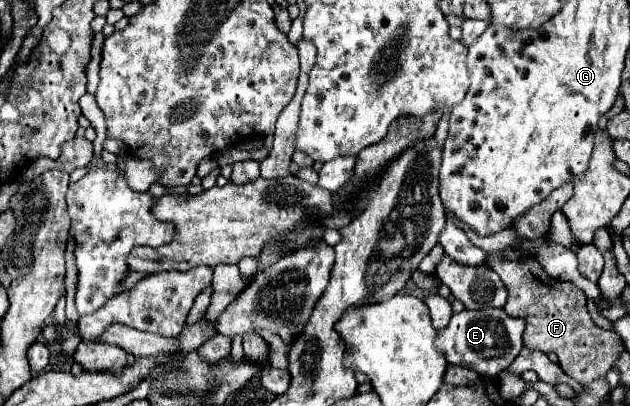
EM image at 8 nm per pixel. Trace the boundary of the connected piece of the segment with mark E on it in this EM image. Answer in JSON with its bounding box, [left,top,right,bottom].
[436,309,524,377]

